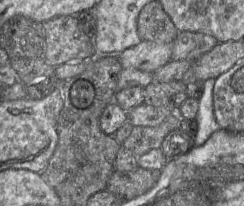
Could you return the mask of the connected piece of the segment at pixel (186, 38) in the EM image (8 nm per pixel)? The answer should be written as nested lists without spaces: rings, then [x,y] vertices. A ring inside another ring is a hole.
[[[179,32],[173,42],[172,60],[195,61],[209,52],[218,41],[213,36],[199,32]]]

